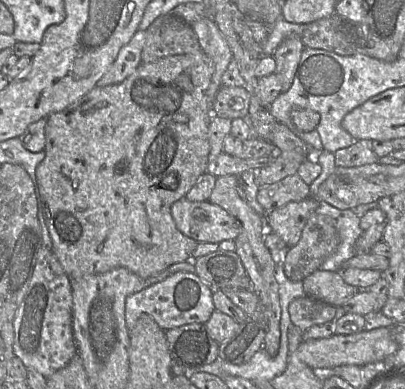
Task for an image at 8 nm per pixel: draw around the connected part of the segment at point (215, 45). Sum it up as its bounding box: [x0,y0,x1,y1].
[190,16,233,107]

